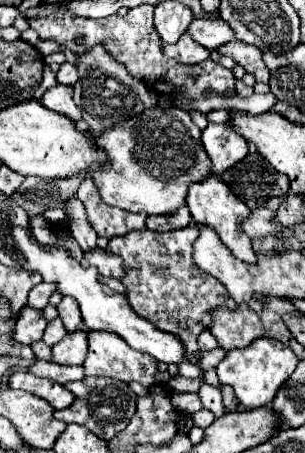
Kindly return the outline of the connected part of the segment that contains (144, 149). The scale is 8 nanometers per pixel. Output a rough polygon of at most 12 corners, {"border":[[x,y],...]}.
{"border":[[154,107],[96,137],[118,209],[170,215],[212,175],[200,129]]}

